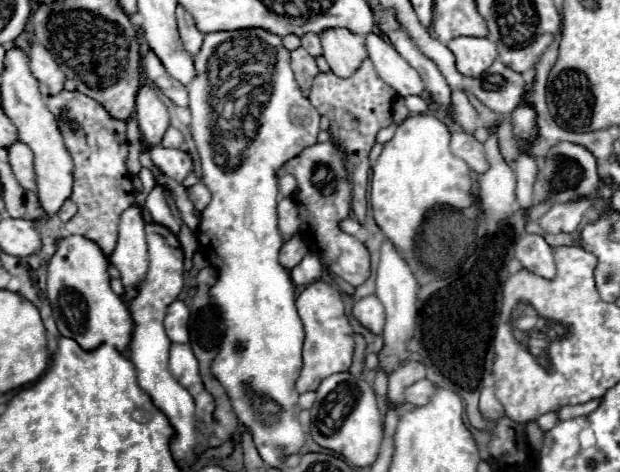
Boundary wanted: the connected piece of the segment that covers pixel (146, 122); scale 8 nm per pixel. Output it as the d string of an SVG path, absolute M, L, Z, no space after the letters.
M140 85L136 93L136 115L134 119L140 125L144 141L154 147L162 141L166 129L168 129L168 109L158 99L156 91L150 85Z

